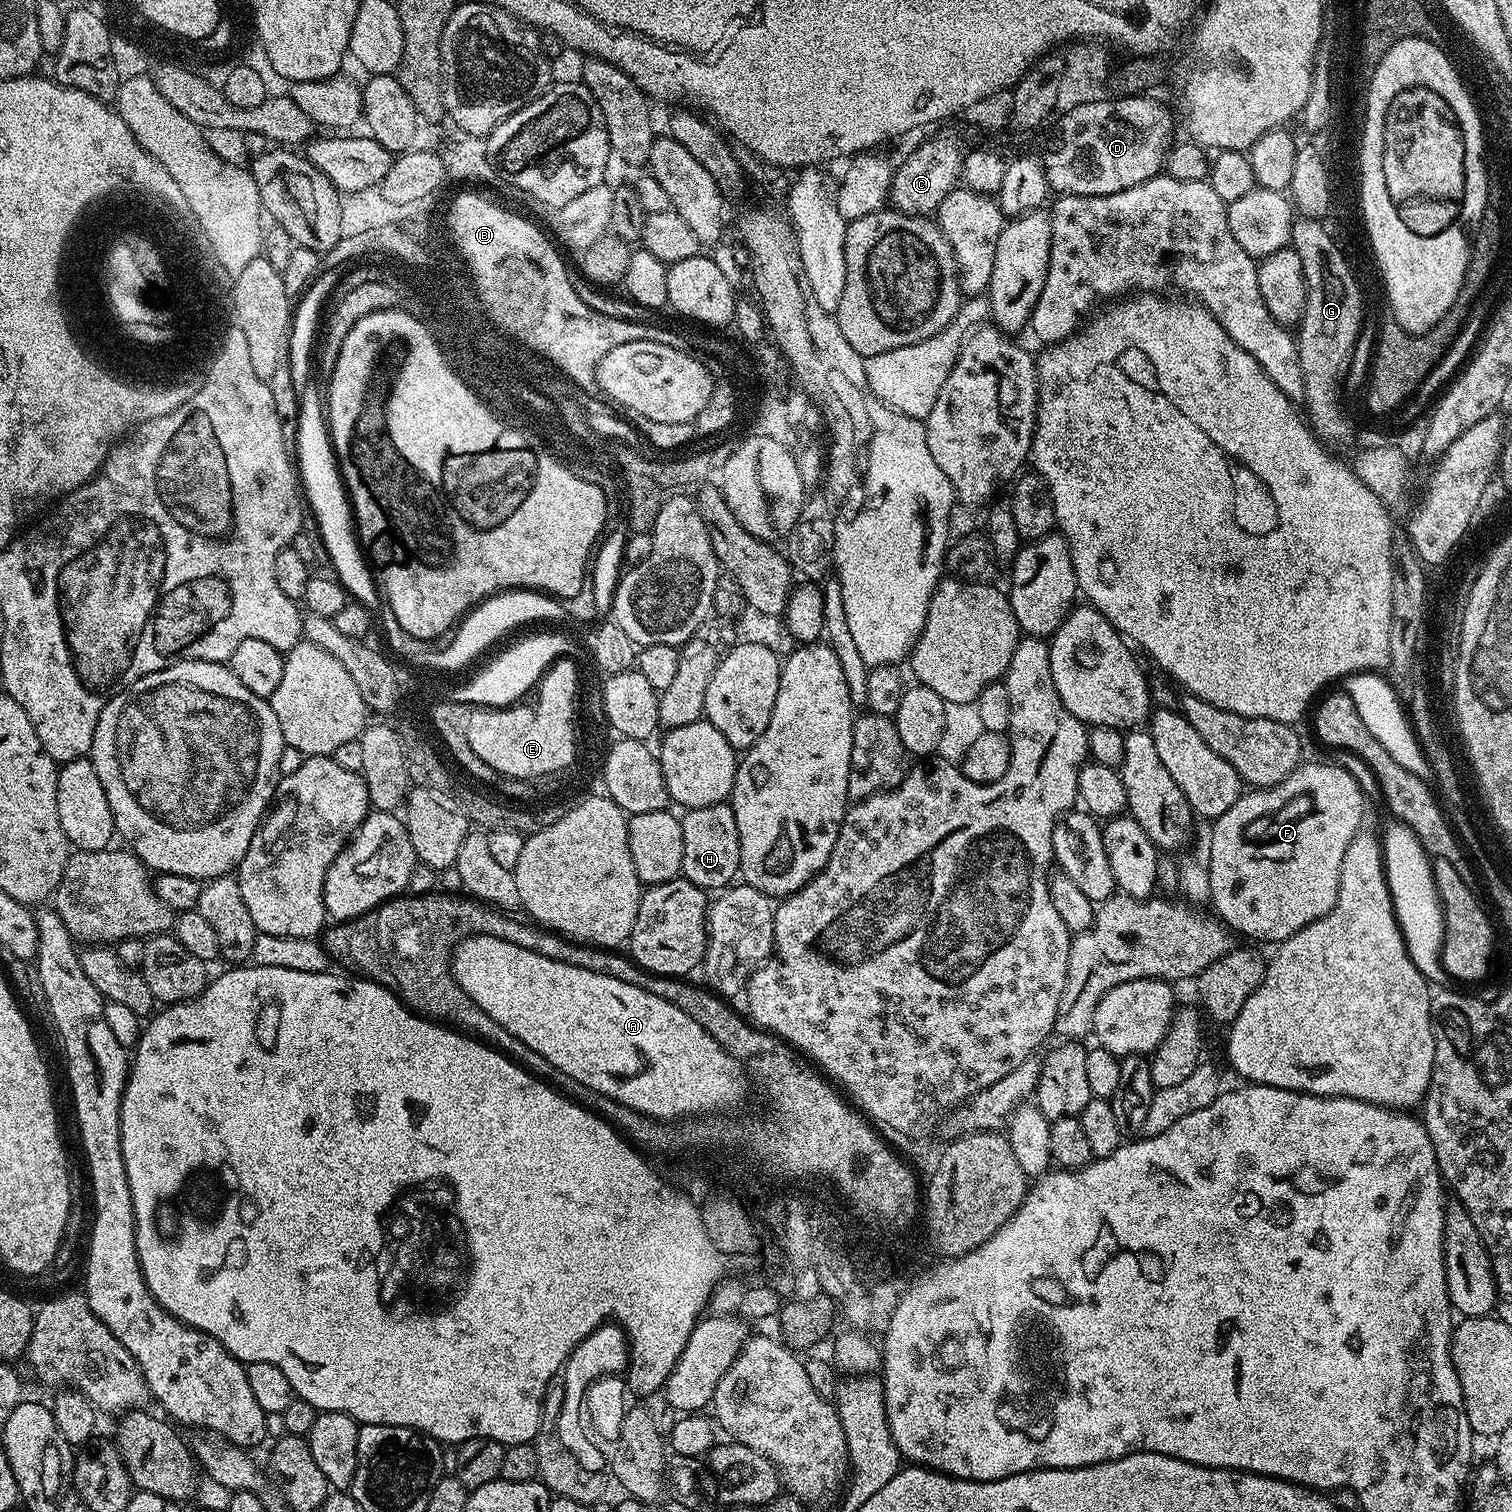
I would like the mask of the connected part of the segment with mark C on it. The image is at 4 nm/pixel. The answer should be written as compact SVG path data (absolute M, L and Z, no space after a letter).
M938 131L935 134L940 137L940 140L937 140L934 134L928 136L932 144L926 138L921 139L917 148L909 154L908 160L902 161L895 169L890 193L890 204L895 211L907 212L910 216L931 217L937 211L942 200L957 187L964 170L964 161L960 159L960 155L966 152L965 141L962 139L959 144L956 144L960 136L952 140L952 136L941 136Z

